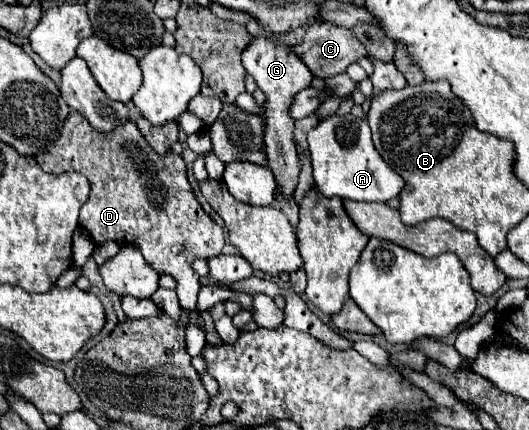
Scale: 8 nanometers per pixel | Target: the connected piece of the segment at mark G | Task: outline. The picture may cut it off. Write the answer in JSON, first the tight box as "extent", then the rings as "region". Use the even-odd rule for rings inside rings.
{"extent":[242,38,314,194],"region":[[[254,38],[252,40],[252,44],[242,52],[242,66],[256,80],[258,88],[266,94],[268,116],[264,118],[266,120],[264,144],[266,144],[266,152],[268,152],[268,168],[274,172],[276,182],[282,186],[282,192],[292,194],[296,190],[296,184],[298,184],[300,162],[298,162],[296,144],[292,142],[294,120],[288,116],[288,104],[292,104],[292,96],[296,96],[296,92],[310,86],[314,76],[308,70],[308,66],[296,54],[292,54],[288,50],[288,46],[278,48],[268,38]]]}

